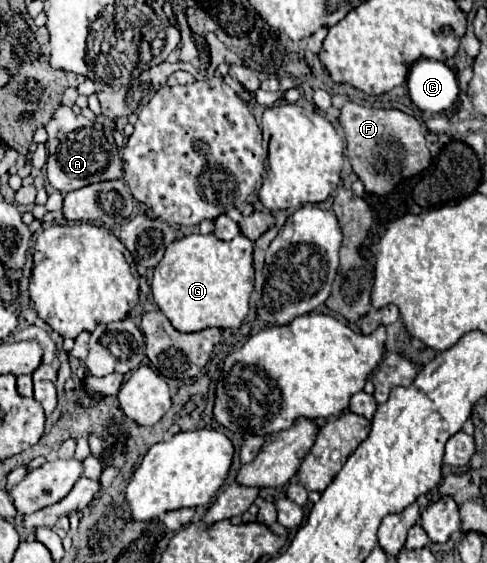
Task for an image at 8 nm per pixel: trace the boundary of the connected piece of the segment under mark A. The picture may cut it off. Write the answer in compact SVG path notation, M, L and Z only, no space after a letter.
M59 104L59 108L55 110L51 122L45 126L45 130L49 134L49 140L47 140L47 152L49 152L49 158L47 158L47 178L49 178L49 184L55 190L67 194L67 192L79 190L79 188L95 184L95 182L107 182L107 180L119 180L119 178L123 178L121 154L119 154L119 148L115 144L111 128L103 126L97 120L91 122L83 114L75 114L69 106Z

